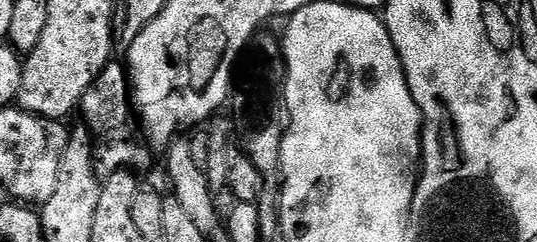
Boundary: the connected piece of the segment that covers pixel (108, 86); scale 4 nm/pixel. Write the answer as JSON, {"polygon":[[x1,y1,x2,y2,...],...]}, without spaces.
{"polygon":[[109,62,103,73,92,82,90,89,86,89,78,108,79,114,84,114,83,126,90,132,92,162,95,164,97,176,100,177,107,177,115,171,125,169,144,171,152,163,153,152,138,138,134,109,130,104,128,72,123,62,116,62]]}

